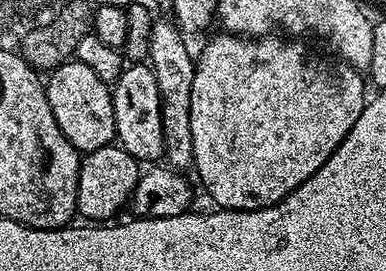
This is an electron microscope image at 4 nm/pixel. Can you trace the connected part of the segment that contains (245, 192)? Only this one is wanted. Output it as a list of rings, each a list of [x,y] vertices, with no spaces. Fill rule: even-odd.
[[[222,35],[223,37],[215,37],[203,49],[203,54],[198,54],[195,63],[195,74],[193,75],[193,91],[191,92],[191,102],[189,103],[189,131],[193,131],[193,157],[195,163],[193,173],[199,176],[199,181],[203,184],[203,189],[216,202],[214,203],[220,209],[264,209],[270,205],[275,205],[278,201],[284,201],[289,194],[297,187],[301,187],[301,183],[305,183],[305,179],[309,179],[309,175],[313,175],[325,163],[325,159],[329,159],[329,155],[333,155],[333,151],[337,151],[337,147],[345,139],[345,135],[349,135],[349,131],[353,127],[353,123],[357,123],[357,119],[361,115],[365,104],[365,96],[363,97],[363,81],[365,85],[365,77],[360,70],[355,69],[352,65],[347,64],[342,59],[334,59],[335,61],[318,61],[315,57],[307,54],[307,49],[302,45],[302,40],[288,39],[283,35],[268,35],[266,37],[240,37],[238,35]]]

